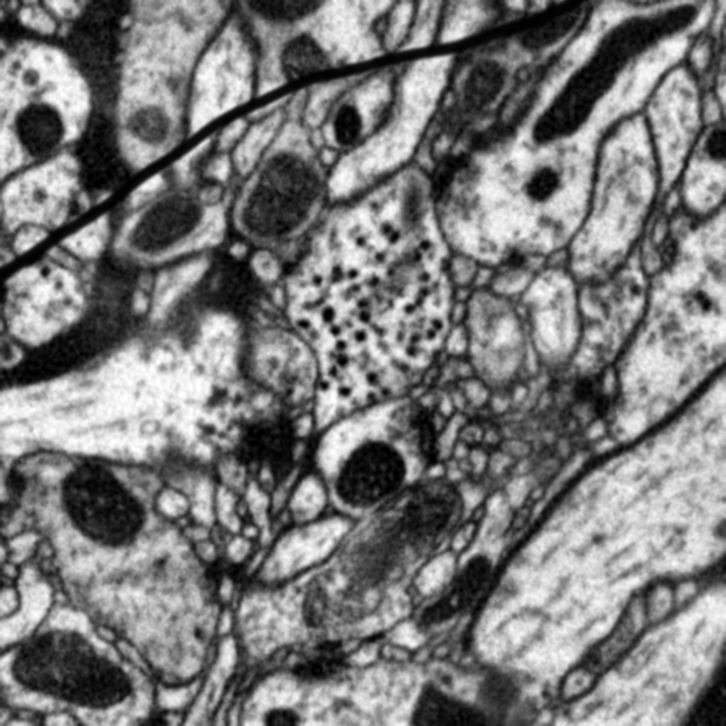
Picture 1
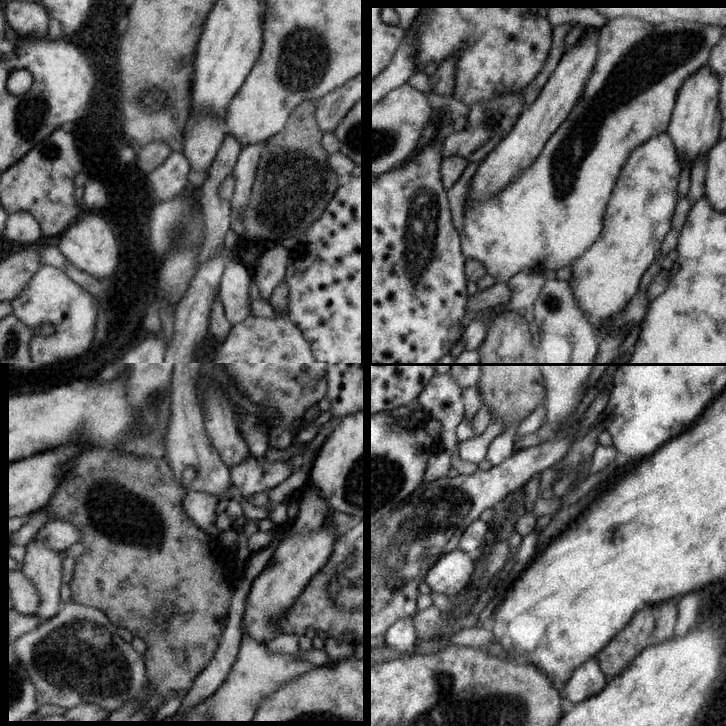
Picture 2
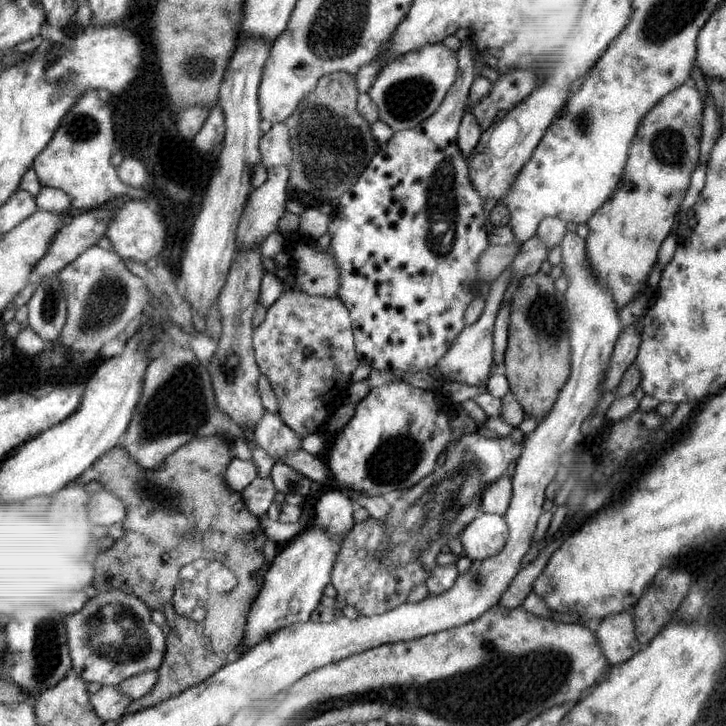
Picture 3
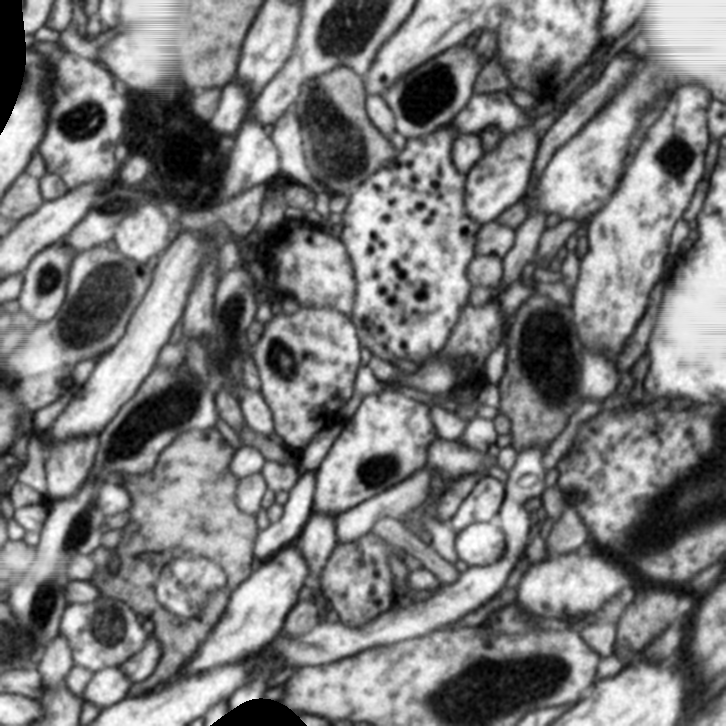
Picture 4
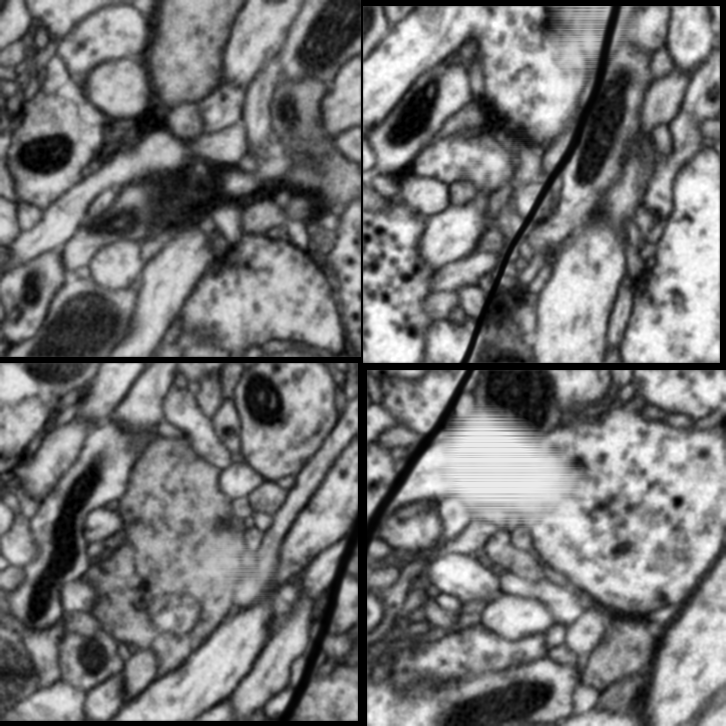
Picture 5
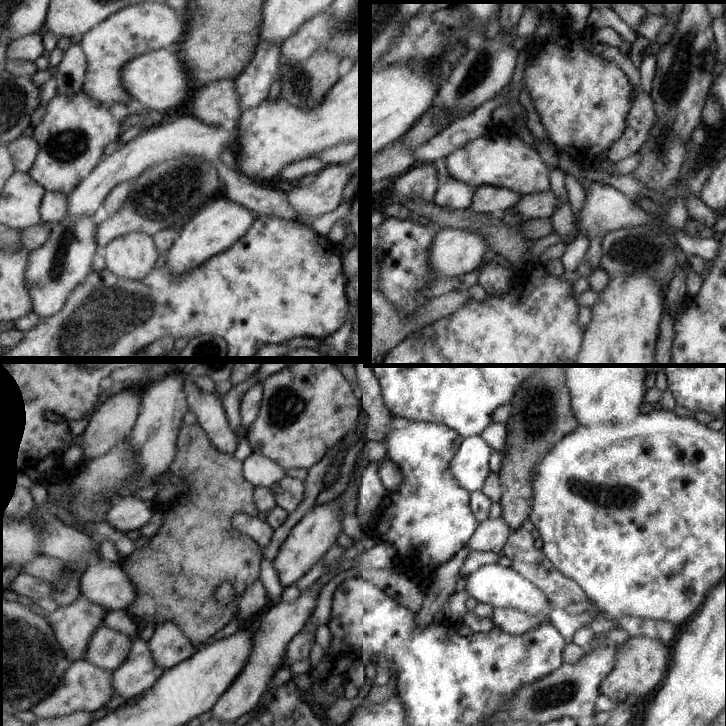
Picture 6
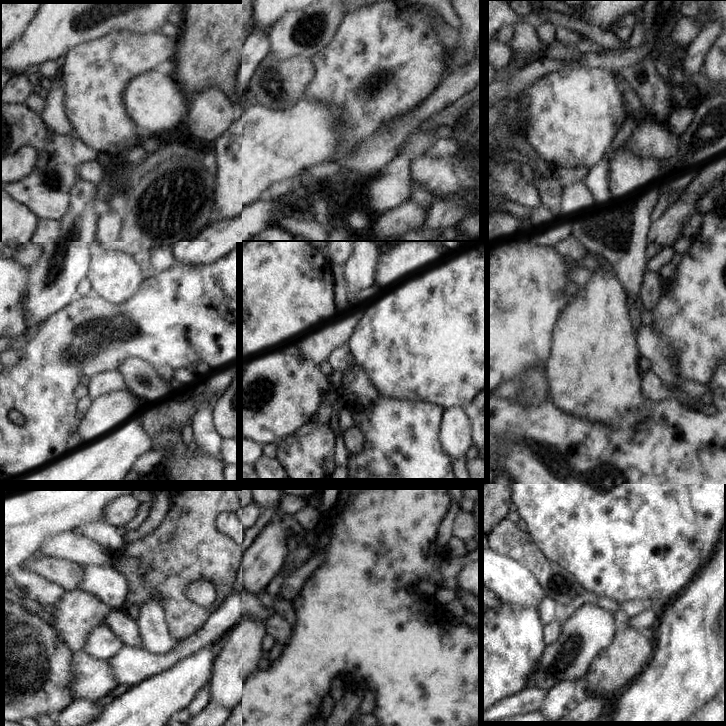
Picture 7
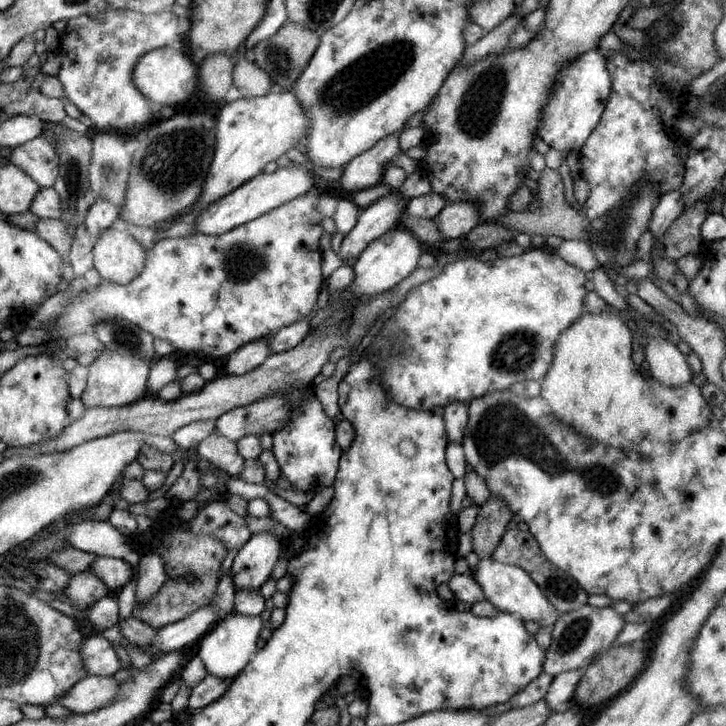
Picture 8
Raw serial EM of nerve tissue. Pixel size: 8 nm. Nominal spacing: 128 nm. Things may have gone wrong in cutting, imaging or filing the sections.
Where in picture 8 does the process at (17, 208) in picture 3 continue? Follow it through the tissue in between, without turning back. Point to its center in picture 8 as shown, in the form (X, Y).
(12, 190)

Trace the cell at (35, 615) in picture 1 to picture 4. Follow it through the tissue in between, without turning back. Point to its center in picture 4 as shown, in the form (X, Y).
(70, 462)

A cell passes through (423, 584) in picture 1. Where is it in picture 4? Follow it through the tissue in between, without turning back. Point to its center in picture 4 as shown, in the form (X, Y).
(479, 545)

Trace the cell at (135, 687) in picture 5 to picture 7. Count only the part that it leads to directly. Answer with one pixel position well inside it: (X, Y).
(151, 621)

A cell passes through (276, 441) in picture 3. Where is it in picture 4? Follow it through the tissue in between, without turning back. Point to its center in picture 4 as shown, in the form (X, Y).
(257, 416)

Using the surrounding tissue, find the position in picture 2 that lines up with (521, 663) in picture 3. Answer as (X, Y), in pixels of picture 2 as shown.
(489, 698)

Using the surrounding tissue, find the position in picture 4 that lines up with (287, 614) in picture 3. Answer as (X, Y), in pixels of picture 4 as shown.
(272, 614)

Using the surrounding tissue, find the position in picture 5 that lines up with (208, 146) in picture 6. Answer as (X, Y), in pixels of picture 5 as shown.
(190, 155)

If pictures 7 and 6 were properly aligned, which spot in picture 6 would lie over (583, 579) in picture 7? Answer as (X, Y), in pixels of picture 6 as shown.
(600, 597)

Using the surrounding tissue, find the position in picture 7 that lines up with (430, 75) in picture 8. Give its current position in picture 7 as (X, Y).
(427, 88)

